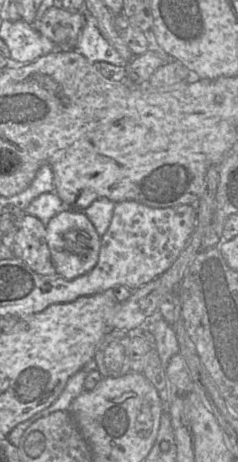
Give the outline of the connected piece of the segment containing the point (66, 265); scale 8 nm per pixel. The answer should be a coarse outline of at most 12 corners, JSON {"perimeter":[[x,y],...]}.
{"perimeter":[[82,212],[46,225],[53,265],[73,280],[97,264],[101,237]]}

